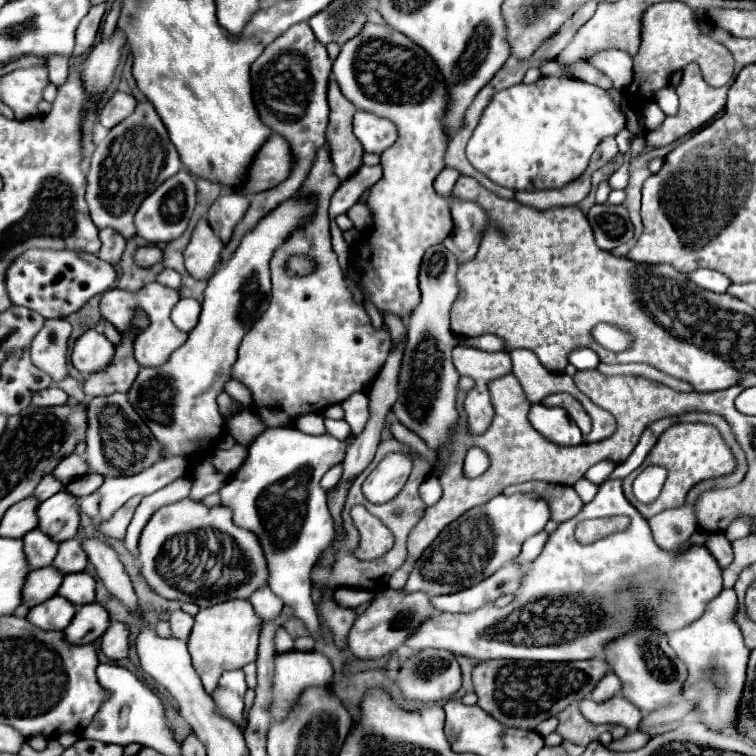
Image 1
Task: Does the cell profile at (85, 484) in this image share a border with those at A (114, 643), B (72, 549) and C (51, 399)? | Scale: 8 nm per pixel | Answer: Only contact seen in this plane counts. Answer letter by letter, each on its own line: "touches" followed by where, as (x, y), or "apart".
A: apart
B: apart
C: apart

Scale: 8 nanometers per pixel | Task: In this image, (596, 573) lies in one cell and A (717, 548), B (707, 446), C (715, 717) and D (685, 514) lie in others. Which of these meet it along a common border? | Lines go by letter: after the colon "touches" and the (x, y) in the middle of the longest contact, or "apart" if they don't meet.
A: touches (713, 556)
B: touches (638, 510)
C: touches (698, 617)
D: touches (655, 540)

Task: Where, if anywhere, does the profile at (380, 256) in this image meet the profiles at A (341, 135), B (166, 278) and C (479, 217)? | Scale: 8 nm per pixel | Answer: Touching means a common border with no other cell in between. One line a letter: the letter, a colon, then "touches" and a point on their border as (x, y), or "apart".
A: touches (343, 93)
B: apart
C: touches (452, 221)

